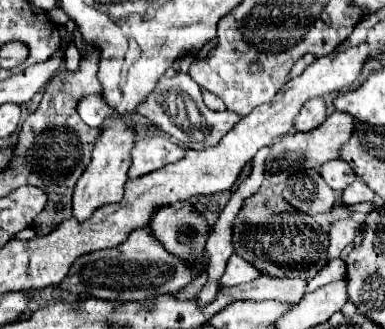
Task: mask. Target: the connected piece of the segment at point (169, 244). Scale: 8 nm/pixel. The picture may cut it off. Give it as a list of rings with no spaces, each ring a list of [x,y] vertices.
[[[179,201],[175,205],[163,205],[155,217],[151,217],[149,233],[163,241],[163,247],[177,257],[199,257],[205,253],[205,245],[211,227],[193,201]]]

